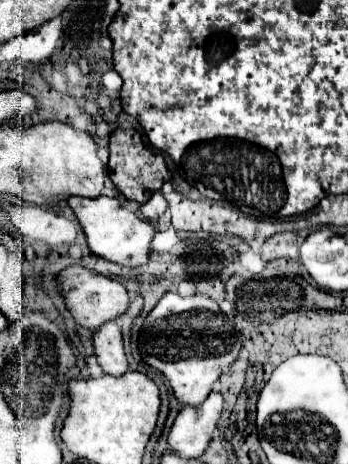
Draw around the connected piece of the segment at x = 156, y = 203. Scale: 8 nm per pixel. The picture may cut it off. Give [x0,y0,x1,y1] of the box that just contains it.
[141,193,167,219]

